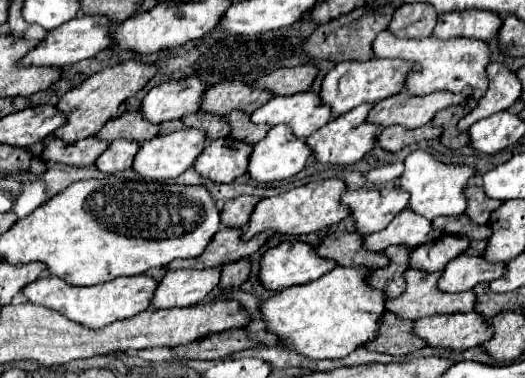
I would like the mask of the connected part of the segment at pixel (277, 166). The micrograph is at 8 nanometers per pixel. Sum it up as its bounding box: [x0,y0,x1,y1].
[248,127,310,183]

